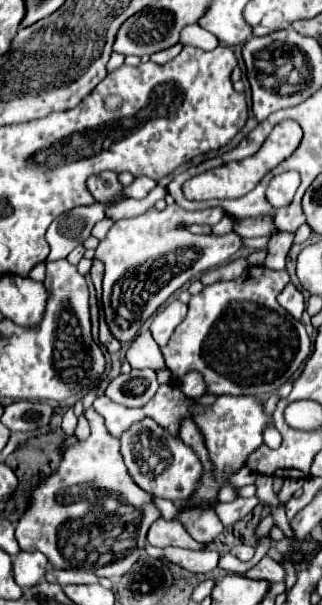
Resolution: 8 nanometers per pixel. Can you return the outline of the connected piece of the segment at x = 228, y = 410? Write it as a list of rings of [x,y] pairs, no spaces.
[[[214,397],[214,403],[210,405],[196,405],[194,409],[194,423],[202,429],[204,437],[206,437],[206,447],[210,451],[212,461],[216,463],[216,477],[204,473],[200,487],[194,491],[194,495],[186,501],[186,503],[196,503],[200,507],[210,507],[210,503],[216,501],[216,493],[218,489],[226,483],[226,475],[238,471],[240,467],[244,467],[246,457],[260,447],[262,441],[262,431],[268,427],[268,423],[272,421],[266,413],[264,407],[254,399],[254,397]]]

